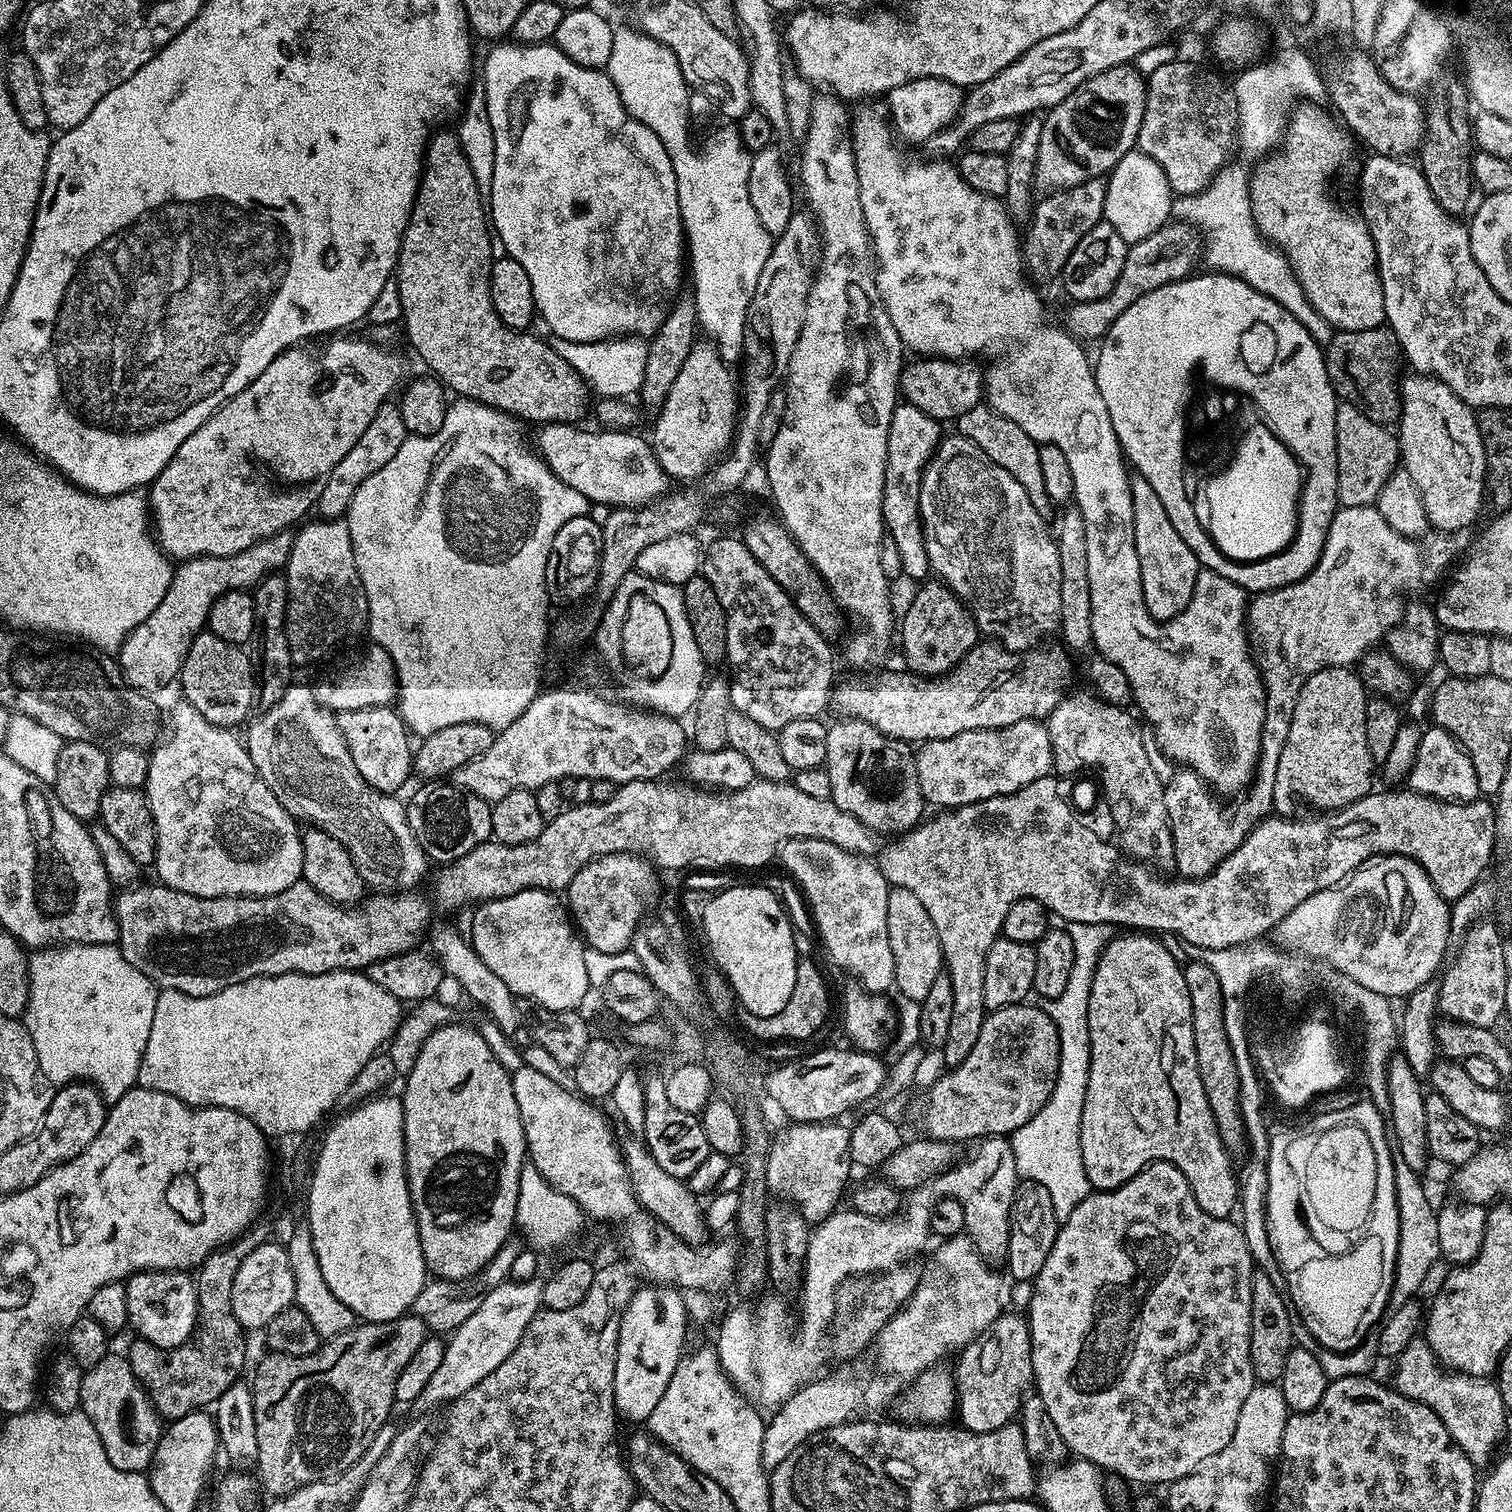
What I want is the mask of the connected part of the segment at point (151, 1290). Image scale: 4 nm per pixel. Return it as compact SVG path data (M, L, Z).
M187 1271L134 1272L128 1277L124 1289L128 1322L139 1339L157 1346L175 1346L186 1343L192 1337L199 1302L196 1300L196 1280Z

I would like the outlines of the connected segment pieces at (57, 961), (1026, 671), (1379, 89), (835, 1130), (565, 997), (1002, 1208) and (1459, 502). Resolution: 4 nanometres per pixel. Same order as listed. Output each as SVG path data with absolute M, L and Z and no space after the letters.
M65 944L63 946L45 946L33 951L28 959L28 1006L22 1015L22 1023L28 1029L30 1038L34 1042L34 1054L38 1054L38 1066L42 1074L53 1086L63 1086L75 1084L77 1082L87 1082L96 1085L100 1089L101 1096L109 1105L116 1104L131 1090L137 1087L136 1079L138 1070L142 1066L142 1054L146 1050L146 1041L150 1038L150 1022L154 1022L154 1002L156 992L153 991L154 985L142 970L134 970L130 962L120 952L116 944Z
M980 642L977 643L976 647L971 648L949 672L935 678L921 678L909 675L909 673L904 670L899 670L900 672L888 672L889 670L884 670L879 674L873 675L871 678L860 678L864 680L844 680L841 684L839 681L839 683L833 687L830 704L833 709L836 707L837 710L840 711L839 715L841 717L861 720L867 724L872 724L879 732L886 734L890 738L894 738L895 740L907 740L909 742L927 742L930 740L941 740L942 738L954 738L954 734L973 732L974 730L982 730L983 728L1005 728L1006 726L1014 726L1014 722L1022 722L1023 720L1039 720L1044 722L1047 721L1048 715L1054 710L1054 706L1058 706L1058 702L1062 702L1066 693L1069 691L1069 653L1060 646L1057 646L1057 648L1044 647L1045 646L1040 646L1035 650L1029 650L1027 652L1007 652L1005 648L1001 648L1000 645L995 642Z
M1367 51L1353 57L1344 70L1346 80L1332 80L1326 95L1328 100L1332 99L1331 107L1338 113L1343 127L1377 155L1403 157L1410 155L1412 150L1417 151L1426 135L1425 105L1420 105L1415 95L1390 86Z
M840 1122L818 1124L785 1123L780 1133L771 1137L766 1182L773 1197L787 1202L802 1214L809 1225L821 1224L837 1211L840 1195L848 1184L848 1175L854 1172L850 1158L849 1129Z
M531 888L481 903L476 910L472 916L472 948L506 982L513 996L525 996L550 1012L581 1007L579 1004L588 996L586 948L557 893Z
M990 1136L979 1141L976 1153L969 1160L961 1159L934 1181L936 1196L957 1200L964 1215L964 1232L976 1245L976 1251L993 1266L1008 1259L1010 1238L1010 1206L1018 1183L1014 1166L1014 1150L1008 1136Z
M1431 374L1406 375L1399 381L1400 399L1403 400L1398 421L1398 439L1402 467L1414 478L1426 506L1429 525L1441 533L1459 532L1471 529L1480 507L1486 497L1486 454L1484 453L1484 435L1480 433L1480 421L1477 413L1446 382L1437 380Z

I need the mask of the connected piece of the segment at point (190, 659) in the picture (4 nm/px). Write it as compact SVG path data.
M202 630L194 638L180 667L179 684L186 703L194 706L194 710L198 710L206 722L219 728L235 729L235 724L243 725L249 719L248 711L253 711L252 695L256 683L247 651L241 645L218 638L213 632Z

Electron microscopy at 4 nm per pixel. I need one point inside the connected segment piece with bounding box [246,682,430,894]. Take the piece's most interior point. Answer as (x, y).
(297, 749)

